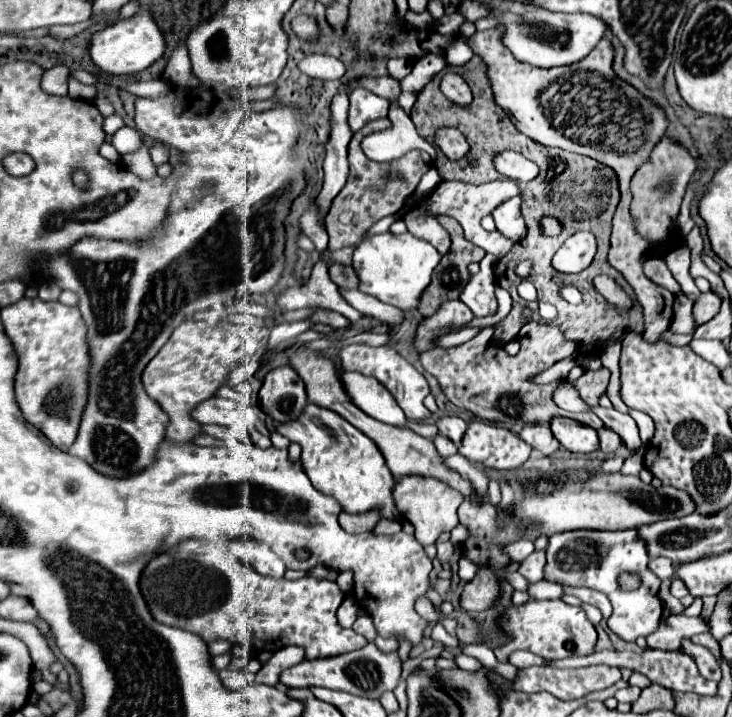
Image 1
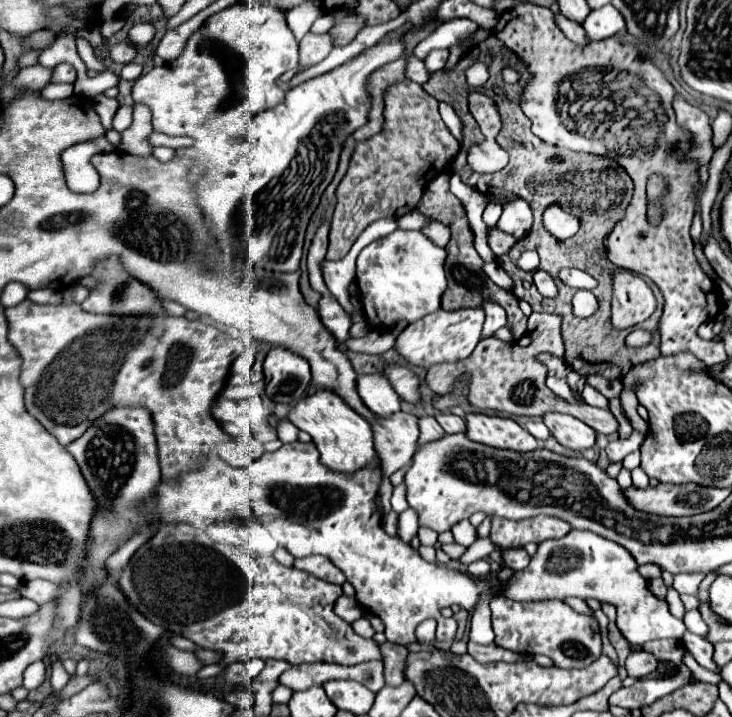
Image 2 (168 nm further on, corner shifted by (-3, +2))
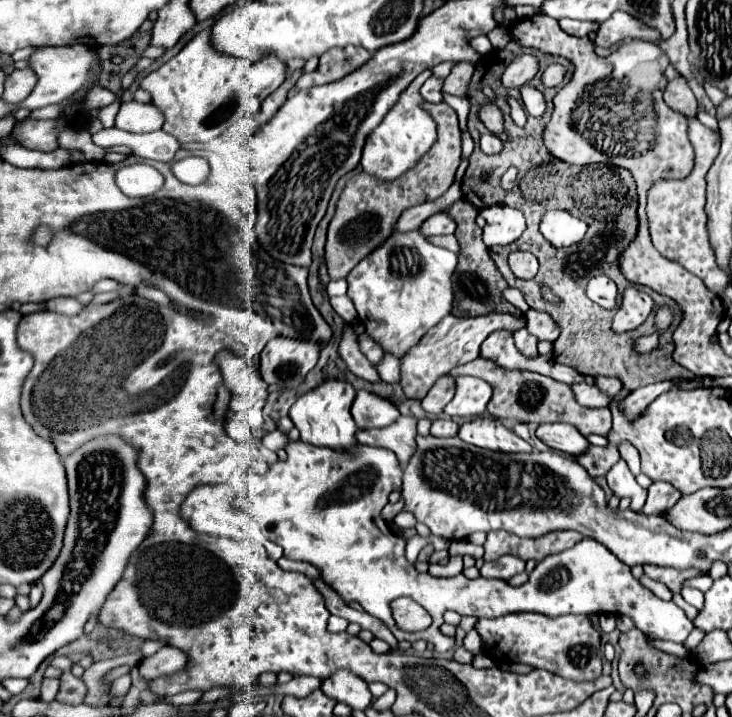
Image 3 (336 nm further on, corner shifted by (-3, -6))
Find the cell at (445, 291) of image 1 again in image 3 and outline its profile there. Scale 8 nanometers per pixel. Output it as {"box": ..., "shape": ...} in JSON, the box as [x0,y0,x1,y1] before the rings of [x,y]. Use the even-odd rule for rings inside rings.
{"box":[449,199,521,317],"shape":[[[459,199],[457,203],[453,203],[449,207],[449,215],[457,221],[455,235],[461,245],[459,265],[453,273],[453,291],[455,291],[453,313],[459,317],[477,317],[477,315],[487,315],[491,311],[505,311],[505,313],[521,315],[521,311],[517,307],[513,307],[509,301],[505,301],[505,297],[503,297],[507,281],[503,279],[503,275],[495,267],[493,259],[489,257],[489,249],[485,247],[485,243],[481,239],[481,229],[475,223],[477,209],[469,201]]]}

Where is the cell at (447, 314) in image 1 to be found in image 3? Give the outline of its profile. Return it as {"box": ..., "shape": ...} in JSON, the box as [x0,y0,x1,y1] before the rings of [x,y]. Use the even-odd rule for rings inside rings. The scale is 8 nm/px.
{"box":[401,313,527,399],"shape":[[[487,313],[481,317],[457,317],[457,315],[447,315],[439,325],[429,329],[423,339],[401,359],[401,387],[407,397],[411,399],[423,399],[433,383],[447,375],[453,367],[469,363],[479,357],[481,343],[495,331],[519,331],[527,325],[527,319],[521,315],[507,315],[507,313]]]}

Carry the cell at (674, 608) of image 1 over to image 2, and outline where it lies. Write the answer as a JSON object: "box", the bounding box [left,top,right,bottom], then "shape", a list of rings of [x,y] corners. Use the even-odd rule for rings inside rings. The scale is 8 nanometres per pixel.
{"box":[683,609,709,637],"shape":[[[695,609],[695,611],[687,611],[685,617],[683,617],[683,621],[685,621],[685,625],[687,625],[687,629],[689,629],[691,633],[701,635],[701,637],[707,637],[709,627],[707,627],[707,623],[703,621],[699,609]]]}

